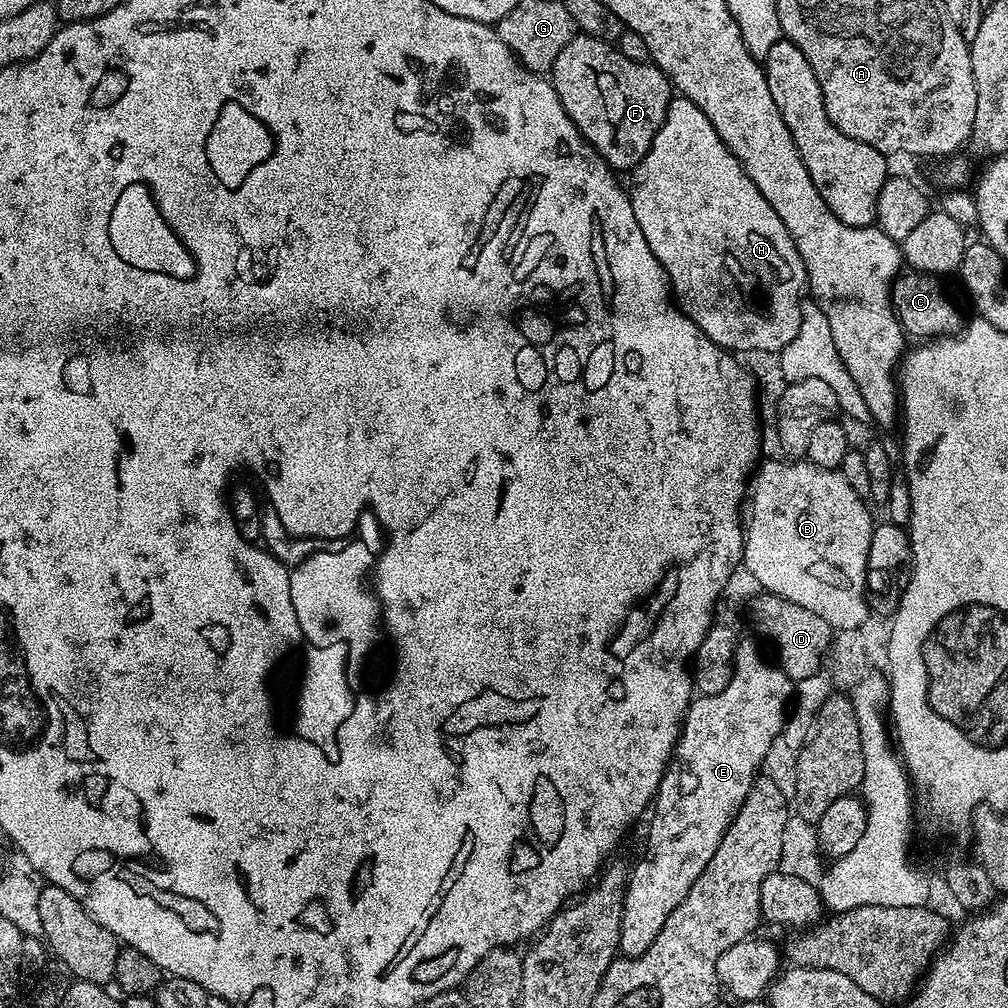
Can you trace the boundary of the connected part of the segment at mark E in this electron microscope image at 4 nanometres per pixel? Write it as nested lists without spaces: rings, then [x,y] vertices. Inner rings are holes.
[[[744,638],[741,639],[739,646],[736,648],[734,670],[726,690],[722,690],[722,694],[717,696],[697,695],[692,703],[689,704],[688,712],[684,716],[684,722],[680,725],[680,737],[676,740],[676,747],[671,760],[668,762],[668,769],[664,772],[662,782],[656,791],[656,799],[650,808],[652,821],[648,824],[648,841],[644,844],[644,857],[636,865],[631,865],[628,874],[628,889],[624,892],[624,909],[620,919],[620,952],[624,956],[640,956],[650,948],[650,942],[654,942],[654,938],[658,938],[658,930],[662,930],[662,926],[666,926],[666,918],[670,918],[670,914],[680,905],[682,898],[686,898],[686,894],[690,894],[690,886],[694,886],[694,882],[698,882],[698,874],[702,874],[702,870],[706,870],[706,862],[710,862],[710,858],[714,858],[714,850],[718,850],[718,842],[722,842],[726,830],[732,824],[732,819],[738,814],[742,802],[746,802],[746,798],[752,789],[752,784],[758,778],[758,773],[763,766],[763,759],[766,757],[766,750],[769,749],[770,744],[775,739],[782,736],[784,721],[788,719],[790,705],[793,703],[793,700],[793,680],[775,663],[769,662],[767,664],[764,661],[763,654],[760,653],[759,646],[754,641]]]

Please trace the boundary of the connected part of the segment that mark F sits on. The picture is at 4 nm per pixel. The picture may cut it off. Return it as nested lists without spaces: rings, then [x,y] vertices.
[[[583,34],[562,46],[562,54],[554,58],[550,79],[584,141],[620,174],[631,173],[646,158],[674,95],[671,80],[655,64],[631,61],[609,41]]]

